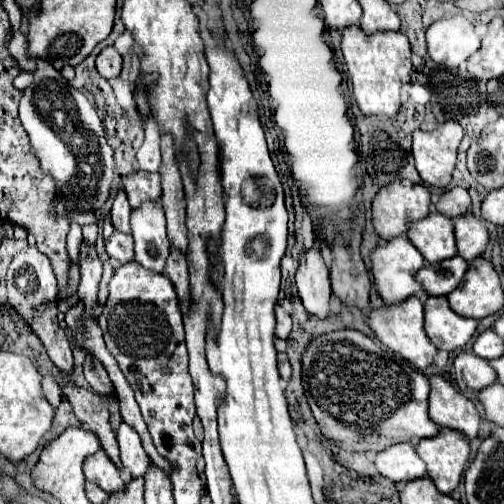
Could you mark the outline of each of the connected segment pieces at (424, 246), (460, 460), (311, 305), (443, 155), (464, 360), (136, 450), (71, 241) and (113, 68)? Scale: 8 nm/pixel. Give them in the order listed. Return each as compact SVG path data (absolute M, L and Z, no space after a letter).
M430 213L420 221L410 221L406 235L428 263L438 263L456 255L454 225L444 215Z
M444 427L436 437L418 441L416 451L426 463L428 477L434 481L436 489L446 495L452 493L460 483L464 465L470 455L466 435Z
M314 245L300 253L300 267L296 271L298 295L308 313L326 319L330 313L330 271L322 259L320 249Z
M456 121L440 123L434 131L416 129L412 133L412 155L416 169L426 185L448 187L452 171L456 167L456 155L464 137L462 127Z
M468 351L460 353L454 359L454 377L456 377L456 385L460 391L464 391L464 389L480 391L490 381L496 381L494 369L490 367L490 363Z
M122 423L116 439L120 445L120 459L124 463L124 469L130 473L130 477L144 477L150 465L150 459L142 449L138 433L130 425Z
M70 223L70 233L68 233L68 255L70 259L78 265L78 247L82 243L82 227L78 223Z
M114 45L110 47L104 47L96 59L96 69L98 73L104 77L104 79L112 79L112 77L118 77L120 75L120 69L122 69L122 57L120 53L116 51Z

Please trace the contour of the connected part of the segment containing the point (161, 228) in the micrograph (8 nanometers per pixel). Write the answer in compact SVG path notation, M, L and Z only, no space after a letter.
M144 201L132 209L130 227L136 243L136 261L150 271L162 273L170 253L162 205L158 201Z

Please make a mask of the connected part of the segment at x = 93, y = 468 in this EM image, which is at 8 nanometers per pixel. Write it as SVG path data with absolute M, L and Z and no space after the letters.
M100 449L94 455L88 455L84 461L84 475L88 481L102 487L106 493L122 491L124 479L120 475L120 469L108 459L108 455Z

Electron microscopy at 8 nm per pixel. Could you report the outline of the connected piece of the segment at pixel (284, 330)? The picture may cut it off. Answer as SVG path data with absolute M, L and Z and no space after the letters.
M276 305L274 313L276 313L276 337L286 339L290 335L290 329L292 329L292 319L282 305Z

